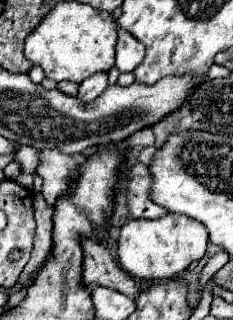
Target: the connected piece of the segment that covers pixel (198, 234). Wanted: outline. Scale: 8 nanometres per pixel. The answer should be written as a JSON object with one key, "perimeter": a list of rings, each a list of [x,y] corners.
{"perimeter":[[[165,214],[155,220],[129,220],[121,226],[117,238],[117,260],[133,276],[141,280],[175,278],[191,262],[203,258],[207,250],[207,228],[197,220],[179,214]]]}

